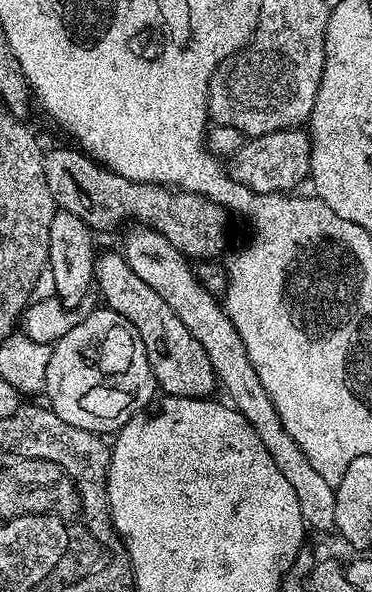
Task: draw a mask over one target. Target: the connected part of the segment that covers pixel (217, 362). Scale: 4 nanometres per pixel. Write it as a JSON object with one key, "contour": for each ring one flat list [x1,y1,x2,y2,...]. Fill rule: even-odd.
{"contour":[[137,224,129,227,130,235,126,243,120,246,120,253,126,259,128,268,153,288,168,308,184,320,184,328,200,340,204,352,208,352,208,360,214,369,214,377,226,389,225,397,232,403,234,409,239,410,252,424,256,436,268,448,268,456,276,460,276,468,280,468,284,480,292,484,292,492,296,492,296,500,300,500,300,512,307,527,314,530,334,530,334,509,336,508,336,496,334,487,308,464,308,458,304,452,288,436,264,384,260,384,260,376,256,376,256,368,252,368,252,360,248,360,248,352,232,324,232,320,226,314,223,303,217,297,210,294,208,288,202,286,200,280,194,275,194,267,188,261,186,255,181,254,160,232,156,232,147,226]]}

